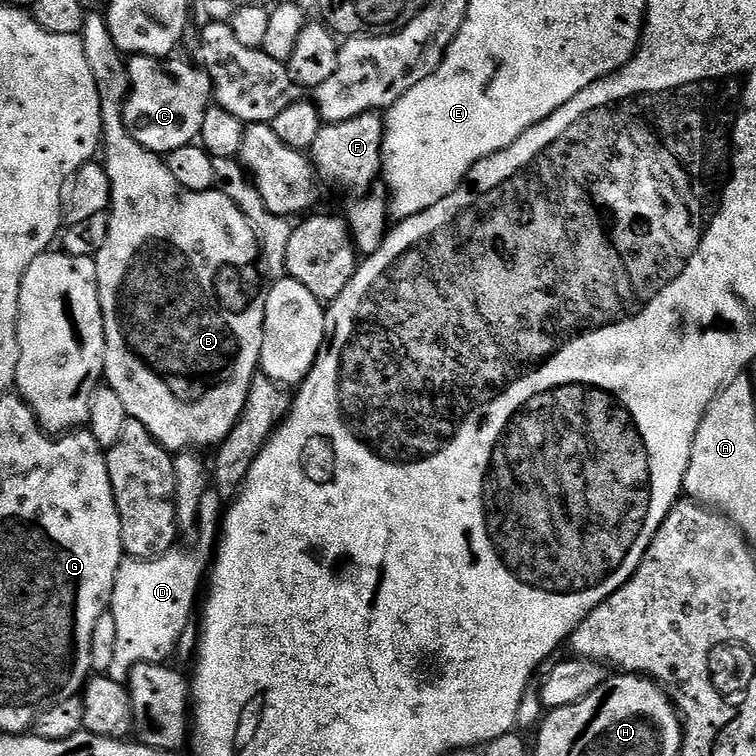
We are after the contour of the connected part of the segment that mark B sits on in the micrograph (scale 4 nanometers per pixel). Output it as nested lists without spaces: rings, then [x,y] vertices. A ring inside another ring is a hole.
[[[92,14],[85,15],[84,28],[80,31],[79,37],[84,42],[84,49],[86,50],[86,60],[90,62],[90,68],[94,74],[94,80],[98,86],[98,98],[102,106],[102,122],[104,123],[104,134],[102,137],[102,152],[105,156],[102,157],[102,163],[106,174],[110,178],[110,186],[112,187],[112,203],[107,211],[108,221],[110,222],[110,230],[106,230],[106,243],[102,245],[102,250],[98,250],[98,254],[94,257],[96,261],[96,269],[98,270],[98,294],[102,302],[102,318],[104,319],[104,329],[106,330],[106,358],[104,359],[104,380],[107,387],[114,390],[114,394],[118,394],[118,398],[122,398],[122,406],[126,406],[129,417],[131,419],[142,422],[142,426],[146,426],[146,430],[150,430],[150,434],[160,443],[165,450],[173,454],[179,454],[185,450],[201,450],[200,448],[211,449],[213,446],[218,446],[230,434],[230,430],[234,430],[234,426],[238,422],[238,418],[242,414],[242,410],[246,404],[246,394],[250,390],[250,382],[258,374],[260,368],[260,355],[262,354],[263,342],[263,324],[264,324],[264,301],[266,295],[266,283],[260,277],[262,275],[261,264],[261,250],[260,245],[257,244],[254,236],[254,230],[251,229],[251,222],[243,216],[242,210],[238,208],[225,194],[215,190],[211,192],[191,192],[182,186],[178,186],[178,182],[174,178],[174,174],[170,174],[167,163],[157,153],[146,150],[141,144],[130,135],[124,125],[124,103],[128,101],[128,66],[126,63],[125,53],[118,50],[118,46],[114,42],[114,38],[110,36],[110,26],[107,19],[103,15],[92,16]]]

